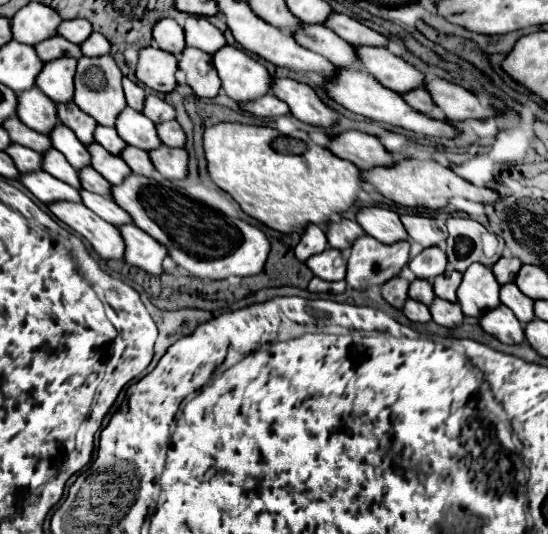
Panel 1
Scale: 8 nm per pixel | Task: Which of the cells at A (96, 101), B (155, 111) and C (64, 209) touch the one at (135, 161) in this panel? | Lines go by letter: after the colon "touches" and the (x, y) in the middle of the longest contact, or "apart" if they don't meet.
A: apart
B: apart
C: apart

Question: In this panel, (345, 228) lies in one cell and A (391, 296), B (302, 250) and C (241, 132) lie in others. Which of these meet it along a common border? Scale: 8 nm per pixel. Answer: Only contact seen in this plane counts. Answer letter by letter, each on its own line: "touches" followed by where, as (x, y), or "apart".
A: apart
B: touches (326, 237)
C: touches (332, 220)

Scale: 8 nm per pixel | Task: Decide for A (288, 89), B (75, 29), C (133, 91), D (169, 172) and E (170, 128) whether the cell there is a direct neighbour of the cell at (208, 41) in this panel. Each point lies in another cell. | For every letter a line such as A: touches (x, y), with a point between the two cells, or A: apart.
A: apart
B: apart
C: apart
D: apart
E: apart

